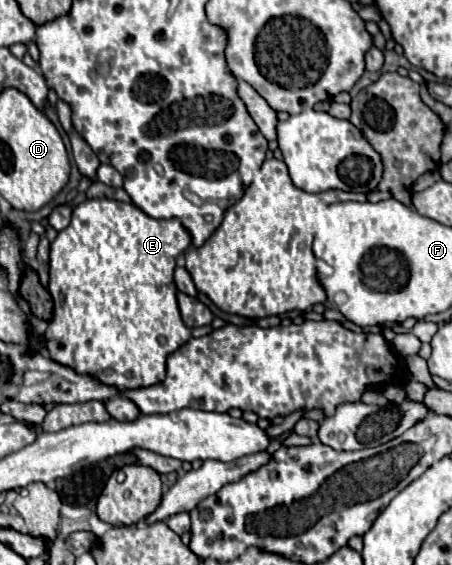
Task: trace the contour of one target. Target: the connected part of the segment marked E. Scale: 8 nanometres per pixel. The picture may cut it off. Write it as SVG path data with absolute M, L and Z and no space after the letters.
M92 198L92 200L84 200L82 204L78 204L72 212L70 226L60 230L56 240L50 244L50 284L48 284L48 290L50 290L52 300L54 300L54 318L48 322L48 330L44 334L48 336L46 348L52 356L52 360L74 368L80 374L90 374L90 376L98 378L100 382L116 386L120 390L152 386L152 384L162 382L166 376L166 358L172 352L176 352L190 338L190 330L186 328L186 324L180 318L180 310L178 310L178 302L176 302L176 284L172 280L174 268L176 268L176 258L188 246L190 246L190 236L184 230L184 226L180 224L180 220L176 220L176 218L156 220L156 218L150 218L148 214L144 214L138 206L134 206L130 202L118 202L112 198Z

